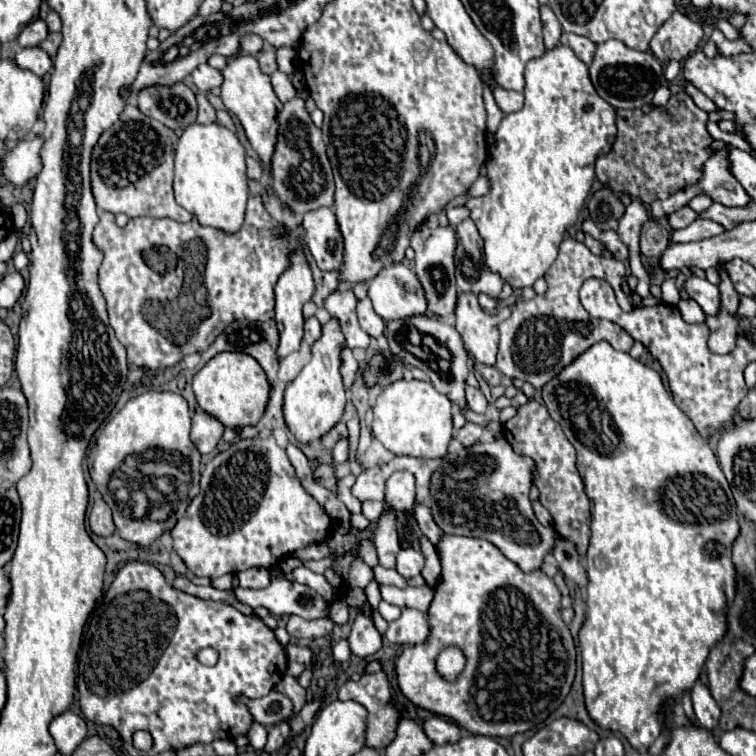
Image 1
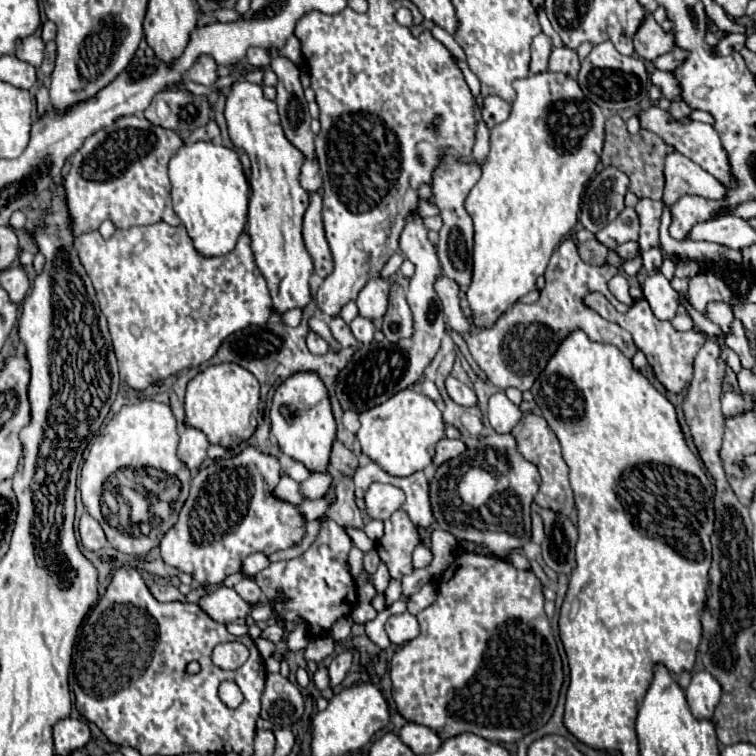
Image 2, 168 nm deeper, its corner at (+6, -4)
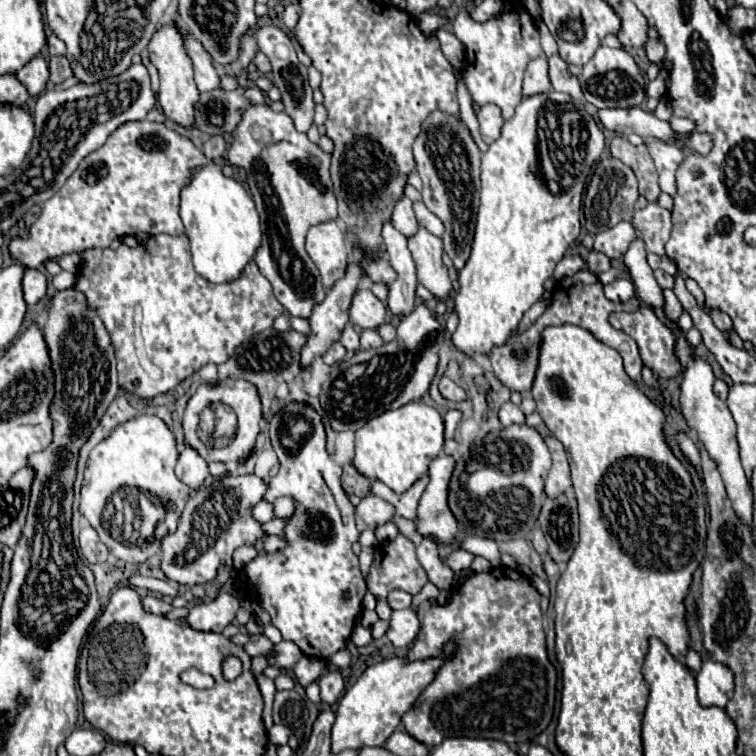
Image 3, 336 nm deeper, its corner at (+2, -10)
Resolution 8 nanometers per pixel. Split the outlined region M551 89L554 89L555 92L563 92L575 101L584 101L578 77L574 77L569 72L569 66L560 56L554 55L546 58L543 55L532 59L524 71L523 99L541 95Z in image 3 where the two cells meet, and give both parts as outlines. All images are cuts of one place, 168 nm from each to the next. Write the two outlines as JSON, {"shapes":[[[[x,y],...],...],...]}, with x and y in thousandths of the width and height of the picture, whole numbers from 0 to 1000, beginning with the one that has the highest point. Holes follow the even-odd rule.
{"shapes":[[[[721,73],[704,78],[693,94],[690,110],[690,128],[716,126],[729,119],[729,108],[724,94],[724,77]]],[[[733,73],[724,77],[724,94],[729,118],[753,126],[761,134],[772,134],[765,102],[759,102],[753,95],[753,87],[741,74]]]]}

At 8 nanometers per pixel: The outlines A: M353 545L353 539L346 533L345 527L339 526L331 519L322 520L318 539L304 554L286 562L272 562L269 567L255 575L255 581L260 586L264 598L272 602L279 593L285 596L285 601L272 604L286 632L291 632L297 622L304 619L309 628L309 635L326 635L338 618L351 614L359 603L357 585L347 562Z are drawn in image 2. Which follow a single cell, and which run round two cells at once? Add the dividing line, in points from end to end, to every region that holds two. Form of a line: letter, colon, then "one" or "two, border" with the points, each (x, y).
A: one

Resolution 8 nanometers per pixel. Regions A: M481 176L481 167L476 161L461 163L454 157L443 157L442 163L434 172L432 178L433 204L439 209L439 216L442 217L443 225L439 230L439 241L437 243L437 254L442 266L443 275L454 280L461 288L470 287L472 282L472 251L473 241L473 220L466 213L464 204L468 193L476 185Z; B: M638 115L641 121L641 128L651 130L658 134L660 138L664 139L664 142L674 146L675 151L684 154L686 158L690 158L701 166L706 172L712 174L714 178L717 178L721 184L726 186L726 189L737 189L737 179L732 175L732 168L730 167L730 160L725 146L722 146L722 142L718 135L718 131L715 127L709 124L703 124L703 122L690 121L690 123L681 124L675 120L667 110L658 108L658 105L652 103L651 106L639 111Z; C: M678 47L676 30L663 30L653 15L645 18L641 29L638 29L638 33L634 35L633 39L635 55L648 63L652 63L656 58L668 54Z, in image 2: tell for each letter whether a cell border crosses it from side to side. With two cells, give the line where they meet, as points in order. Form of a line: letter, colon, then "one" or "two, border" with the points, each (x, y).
A: one
B: one
C: one

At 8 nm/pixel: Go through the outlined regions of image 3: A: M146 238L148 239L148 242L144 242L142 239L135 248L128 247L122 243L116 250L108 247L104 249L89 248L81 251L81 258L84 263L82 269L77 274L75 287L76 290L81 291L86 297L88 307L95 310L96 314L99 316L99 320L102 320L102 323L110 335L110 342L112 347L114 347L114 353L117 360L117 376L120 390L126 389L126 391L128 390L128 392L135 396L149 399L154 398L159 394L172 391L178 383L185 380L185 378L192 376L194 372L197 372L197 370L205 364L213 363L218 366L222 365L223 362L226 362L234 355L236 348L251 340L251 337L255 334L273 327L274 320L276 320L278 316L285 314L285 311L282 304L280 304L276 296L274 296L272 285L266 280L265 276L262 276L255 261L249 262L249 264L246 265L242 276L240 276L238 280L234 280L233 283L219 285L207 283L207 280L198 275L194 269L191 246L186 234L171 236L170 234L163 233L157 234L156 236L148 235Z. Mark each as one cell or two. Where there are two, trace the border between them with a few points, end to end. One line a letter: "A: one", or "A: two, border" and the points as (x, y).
A: one

